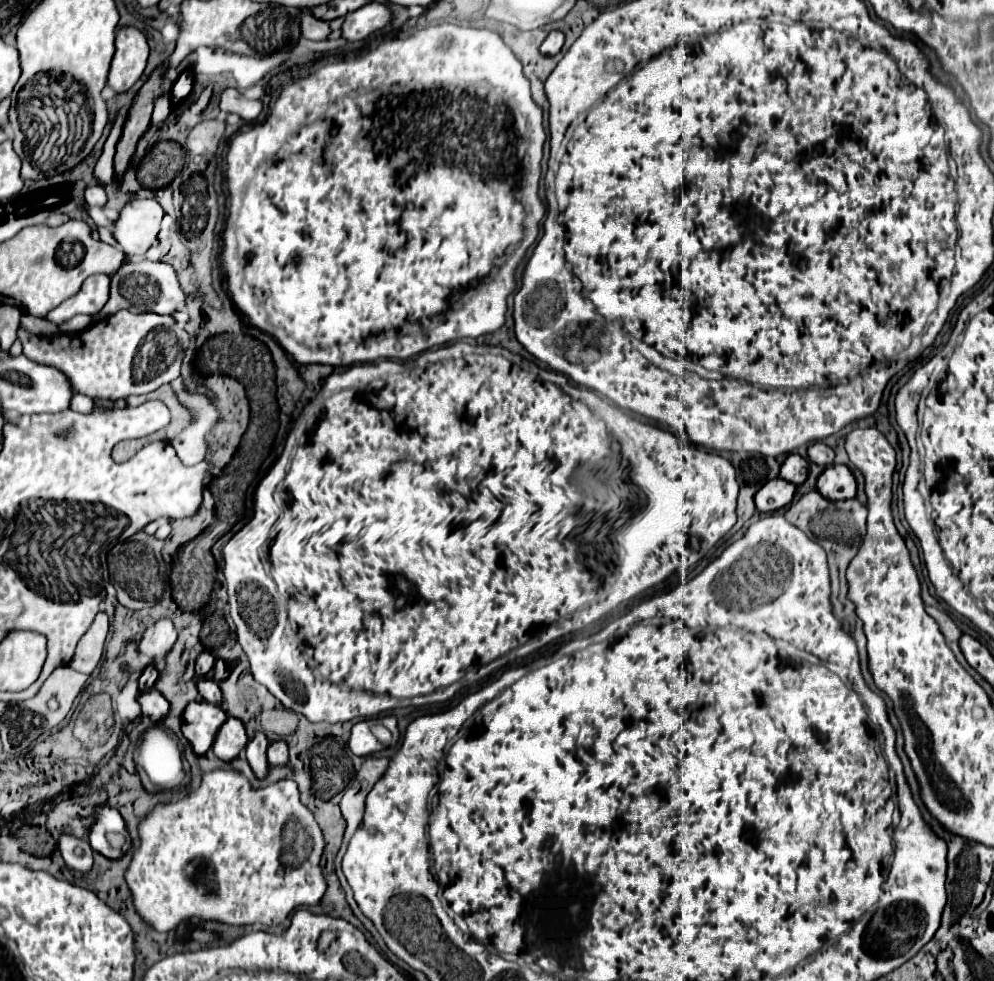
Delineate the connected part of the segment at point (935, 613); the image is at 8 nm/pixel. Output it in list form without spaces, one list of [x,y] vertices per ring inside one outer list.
[[[926,607],[926,611],[928,611],[928,615],[930,615],[930,617],[934,617],[934,619],[936,619],[936,623],[940,625],[940,631],[942,631],[942,635],[944,635],[946,643],[952,647],[952,653],[956,655],[956,659],[958,659],[958,661],[962,661],[962,659],[964,659],[964,655],[962,655],[962,651],[960,651],[960,647],[958,647],[960,629],[956,627],[956,623],[954,623],[954,621],[944,613],[944,611],[940,611],[940,609],[936,609],[936,607]]]

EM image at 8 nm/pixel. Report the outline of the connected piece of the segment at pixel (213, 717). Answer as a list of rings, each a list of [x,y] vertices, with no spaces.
[[[194,701],[184,709],[182,733],[192,743],[198,755],[204,755],[216,737],[218,727],[228,719],[222,707],[214,707],[206,701]]]

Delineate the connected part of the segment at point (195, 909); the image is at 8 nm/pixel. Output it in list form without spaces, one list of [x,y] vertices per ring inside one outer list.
[[[214,769],[214,771],[202,775],[200,787],[196,791],[190,791],[190,793],[186,793],[186,797],[172,801],[172,803],[158,803],[152,811],[148,811],[138,823],[138,835],[140,835],[140,847],[134,851],[132,861],[124,873],[124,879],[132,893],[136,913],[142,917],[144,923],[148,923],[158,933],[172,931],[180,923],[194,919],[194,917],[200,921],[220,921],[220,923],[228,923],[228,925],[252,925],[252,923],[262,923],[266,927],[282,925],[296,907],[318,905],[328,887],[326,879],[322,875],[322,869],[320,869],[320,857],[324,851],[322,829],[318,827],[314,813],[306,811],[306,805],[302,805],[298,785],[290,779],[280,779],[278,783],[272,783],[268,787],[254,789],[244,773],[240,773],[236,769]]]

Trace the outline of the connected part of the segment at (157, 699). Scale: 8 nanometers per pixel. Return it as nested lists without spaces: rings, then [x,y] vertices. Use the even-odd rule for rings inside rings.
[[[148,689],[148,691],[142,691],[138,695],[138,703],[142,707],[142,715],[146,719],[150,719],[152,723],[158,723],[162,721],[166,715],[168,715],[168,709],[170,709],[170,703],[156,691],[156,689]]]

